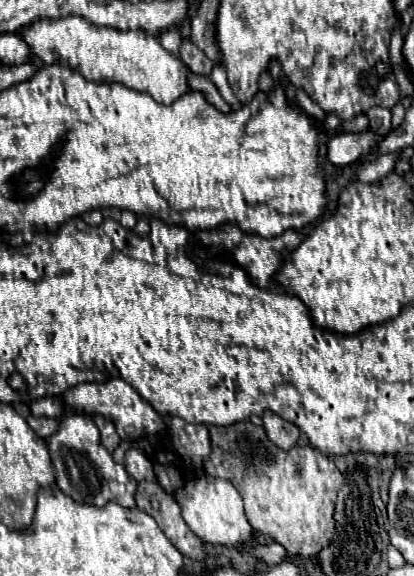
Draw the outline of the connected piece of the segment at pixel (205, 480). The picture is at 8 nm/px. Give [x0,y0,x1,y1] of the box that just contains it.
[175,475,251,547]

